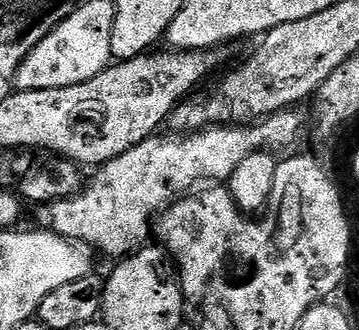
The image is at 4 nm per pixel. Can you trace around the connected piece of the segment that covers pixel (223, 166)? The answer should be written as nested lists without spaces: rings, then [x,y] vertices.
[[[286,110],[266,116],[260,122],[244,126],[214,126],[202,128],[200,132],[188,134],[154,134],[149,139],[139,142],[127,154],[119,154],[119,158],[108,160],[96,169],[93,181],[86,183],[76,196],[69,196],[66,200],[54,200],[52,204],[42,207],[42,229],[54,232],[68,240],[77,240],[86,244],[94,253],[112,258],[124,258],[137,251],[151,236],[153,217],[169,206],[175,199],[196,189],[202,182],[225,182],[229,175],[243,162],[247,156],[256,156],[264,150],[270,153],[280,153],[280,148],[289,148],[301,136],[301,116],[297,110]]]

